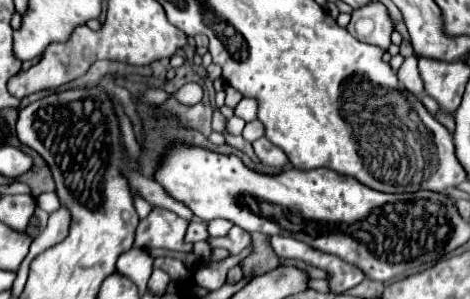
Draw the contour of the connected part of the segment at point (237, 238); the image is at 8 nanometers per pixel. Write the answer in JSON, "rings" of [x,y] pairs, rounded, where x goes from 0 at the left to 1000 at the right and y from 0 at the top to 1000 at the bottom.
{"rings":[[[496,759],[479,793],[445,799],[449,826],[474,826],[487,839],[487,853],[509,853],[521,826],[530,826],[530,813],[534,813],[534,793],[513,759]]]}

